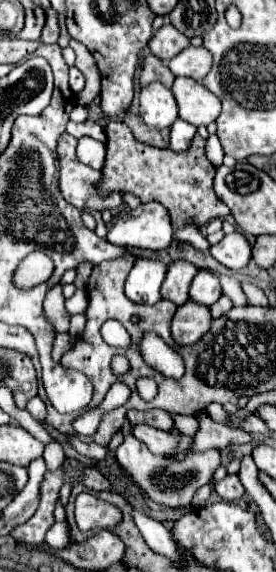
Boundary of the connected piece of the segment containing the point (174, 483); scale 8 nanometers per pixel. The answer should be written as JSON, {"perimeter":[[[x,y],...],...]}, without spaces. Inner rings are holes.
{"perimeter":[[[176,428],[170,430],[178,436],[178,450],[172,450],[170,454],[152,454],[140,440],[134,436],[126,436],[124,442],[114,452],[120,468],[132,476],[132,482],[156,504],[168,506],[168,508],[184,508],[192,504],[192,498],[196,490],[210,482],[214,470],[220,466],[220,450],[192,450],[192,436],[186,436],[178,432]],[[178,454],[184,454],[182,460],[176,460]]]}

